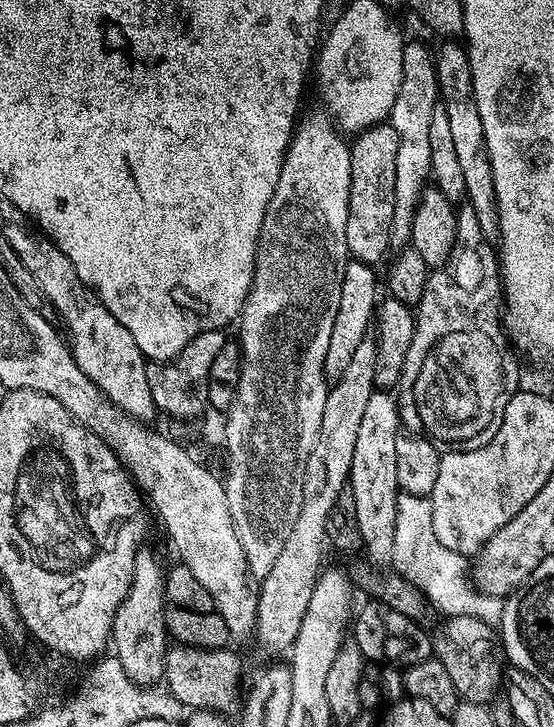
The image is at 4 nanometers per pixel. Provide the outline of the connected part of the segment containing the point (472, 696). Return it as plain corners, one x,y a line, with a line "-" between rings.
449,616
443,623
432,636
432,656
442,666
442,670
446,670
460,700
491,705
502,688
502,656
498,651
493,627
469,616

